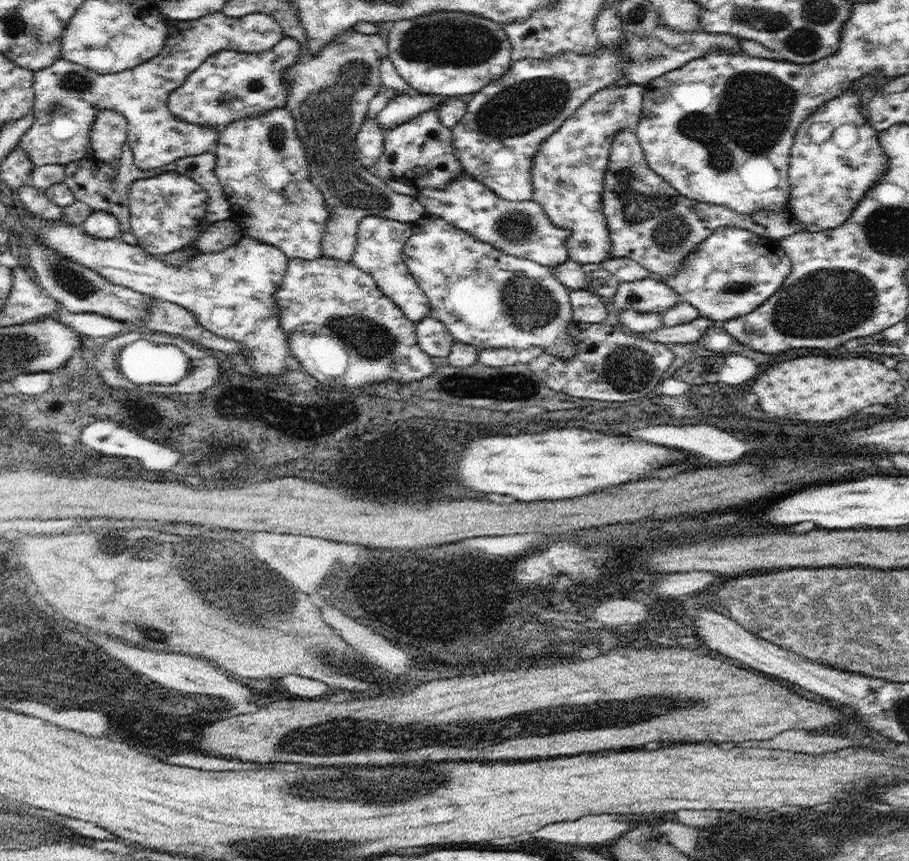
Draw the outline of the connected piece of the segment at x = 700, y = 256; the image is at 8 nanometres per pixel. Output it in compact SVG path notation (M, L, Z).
M723 226L713 230L713 233L706 237L702 244L698 244L695 251L688 254L675 275L655 277L670 286L682 300L695 306L699 310L699 316L716 322L725 322L731 318L750 314L757 306L766 302L782 286L790 271L791 260L778 240L761 237L759 234L740 227Z

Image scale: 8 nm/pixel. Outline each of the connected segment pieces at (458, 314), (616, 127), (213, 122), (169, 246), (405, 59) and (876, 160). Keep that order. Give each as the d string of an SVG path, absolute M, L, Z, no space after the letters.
M426 213L411 225L413 233L402 249L402 260L428 297L431 314L445 324L454 340L479 350L511 348L520 351L540 347L560 358L572 358L575 344L567 331L567 324L573 320L570 290L552 274L553 267L498 250L465 230L452 226L438 215Z
M612 85L594 93L583 106L570 115L561 125L544 140L534 155L531 170L532 200L537 202L558 228L569 230L566 239L567 258L579 264L596 264L610 257L612 244L610 231L603 213L603 188L605 172L609 163L611 144L614 135L622 129L636 131L642 114L643 85Z
M285 36L276 46L264 52L240 52L239 50L220 50L207 58L182 86L170 93L167 106L172 114L186 122L215 126L223 129L229 122L270 112L274 108L285 108L290 96L291 86L285 83L283 76L289 66L301 59L304 48L296 40Z
M163 172L157 177L141 178L135 180L129 190L129 225L130 231L137 238L138 245L148 254L159 258L191 243L202 231L211 226L212 222L207 222L207 194L200 184L191 178L178 172Z
M436 11L416 18L400 19L386 26L389 31L390 62L412 89L424 94L442 94L459 98L484 89L489 82L500 78L512 64L512 45L504 28L496 21L472 13Z
M850 88L833 99L820 106L816 113L809 114L808 118L800 123L789 155L791 191L788 205L793 215L805 226L805 230L811 233L844 224L871 186L874 186L889 169L888 155L880 146L879 131L860 112L860 92L854 92Z

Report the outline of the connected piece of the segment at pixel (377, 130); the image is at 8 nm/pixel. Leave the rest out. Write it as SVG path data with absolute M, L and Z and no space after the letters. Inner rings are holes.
M366 118L358 131L355 140L355 160L359 162L364 169L373 170L384 152L384 128L382 128L375 119Z

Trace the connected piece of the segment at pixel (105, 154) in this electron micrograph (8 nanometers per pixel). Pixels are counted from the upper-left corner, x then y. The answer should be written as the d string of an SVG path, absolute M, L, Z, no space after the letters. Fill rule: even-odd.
M114 110L98 111L91 128L90 142L98 160L118 169L123 146L128 142L126 118Z

